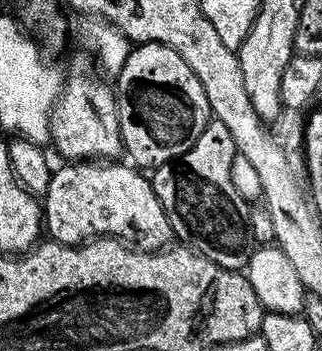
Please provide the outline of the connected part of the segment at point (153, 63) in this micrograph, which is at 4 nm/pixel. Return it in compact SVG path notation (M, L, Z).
M137 44L129 51L122 70L115 73L114 95L116 97L116 113L120 127L120 142L123 151L128 152L127 159L133 165L144 170L154 170L159 164L168 164L177 160L186 150L198 142L198 134L206 130L209 120L213 119L210 106L206 102L206 90L202 90L202 82L182 62L182 58L166 44Z

